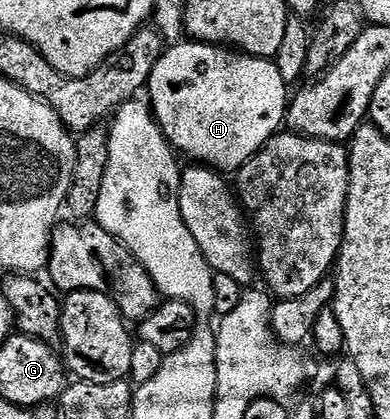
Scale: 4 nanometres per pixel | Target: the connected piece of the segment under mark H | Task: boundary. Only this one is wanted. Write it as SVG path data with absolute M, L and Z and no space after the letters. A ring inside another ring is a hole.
M183 40L168 45L145 87L146 93L151 93L149 105L155 121L172 147L180 155L188 154L192 163L220 172L238 172L270 138L280 133L287 117L287 82L275 64L272 59L255 58L223 44Z

